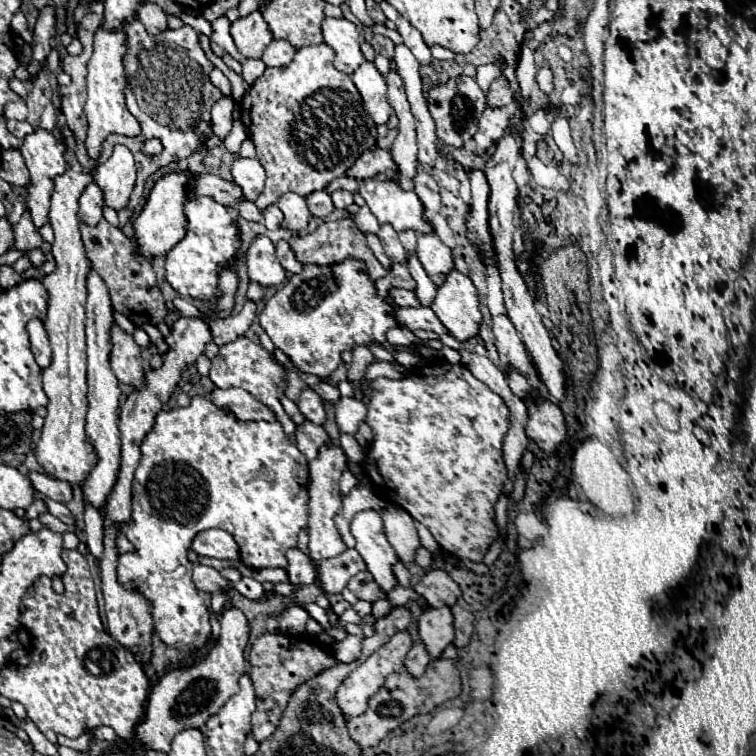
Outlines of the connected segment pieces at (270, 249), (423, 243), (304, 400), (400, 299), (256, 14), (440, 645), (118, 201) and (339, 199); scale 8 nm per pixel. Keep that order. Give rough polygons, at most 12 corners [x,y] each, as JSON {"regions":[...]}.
{"regions":[[[268,236],[248,248],[248,276],[264,288],[284,282],[286,270]],[[418,234],[416,256],[436,286],[454,270],[436,234]],[[304,388],[298,402],[300,412],[314,424],[324,424],[322,398]],[[390,290],[400,306],[418,306],[418,298],[412,290]],[[254,10],[230,24],[230,34],[244,58],[260,58],[274,40]],[[448,606],[428,608],[418,620],[432,658],[452,642]],[[126,146],[94,168],[106,206],[126,208],[134,190],[136,166]],[[346,190],[332,192],[336,208],[348,208],[352,200],[352,192]]]}

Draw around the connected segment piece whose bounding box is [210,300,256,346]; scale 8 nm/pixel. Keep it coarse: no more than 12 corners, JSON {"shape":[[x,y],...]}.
{"shape":[[248,300],[238,316],[210,320],[218,346],[242,336],[256,316],[256,302]]}

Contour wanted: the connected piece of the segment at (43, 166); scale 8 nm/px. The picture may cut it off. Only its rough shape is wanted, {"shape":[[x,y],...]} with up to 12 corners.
{"shape":[[36,128],[20,148],[30,170],[34,226],[48,222],[54,176],[66,172],[66,142]]}

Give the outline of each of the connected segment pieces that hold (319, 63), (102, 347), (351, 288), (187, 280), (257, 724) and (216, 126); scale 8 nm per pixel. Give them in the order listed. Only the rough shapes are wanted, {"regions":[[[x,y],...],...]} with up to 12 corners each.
{"regions":[[[328,44],[250,86],[260,212],[376,146]],[[88,272],[86,434],[98,464],[84,498],[106,502],[120,468],[112,302]],[[306,264],[260,326],[326,378],[354,344],[386,342],[394,308],[366,264]],[[210,196],[188,200],[188,232],[166,254],[180,296],[214,300],[240,230]],[[304,634],[252,642],[252,736],[274,734],[292,692],[338,660]],[[232,98],[212,108],[212,130],[224,140],[232,130]]]}

